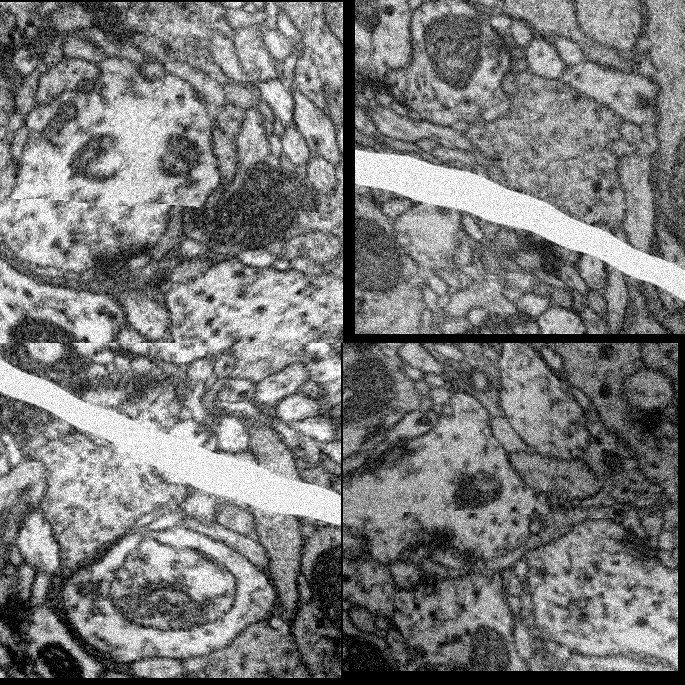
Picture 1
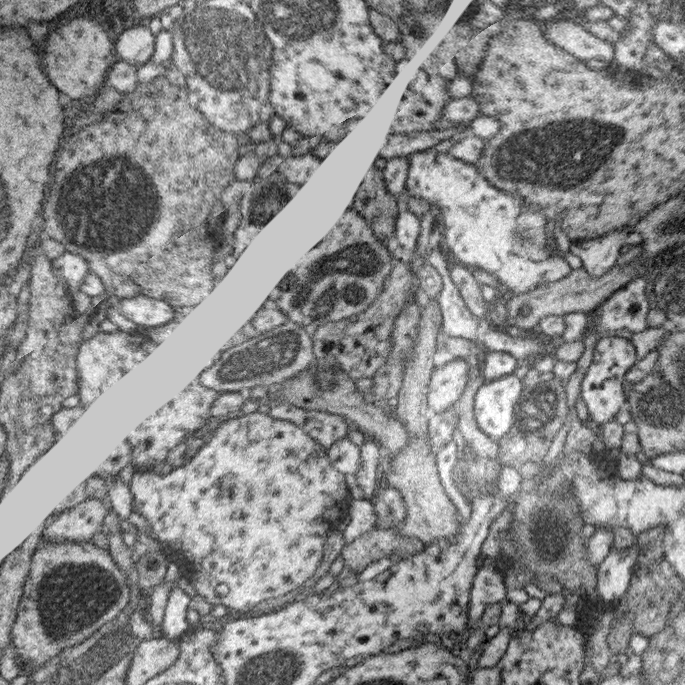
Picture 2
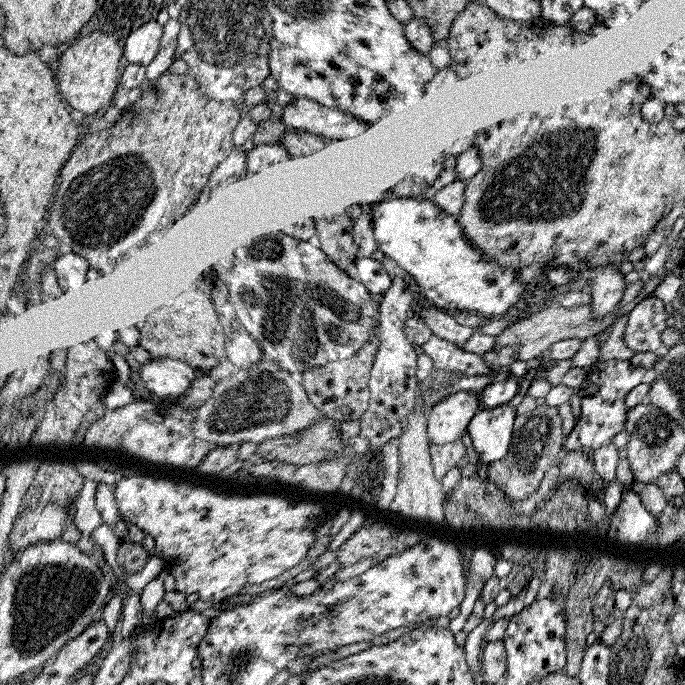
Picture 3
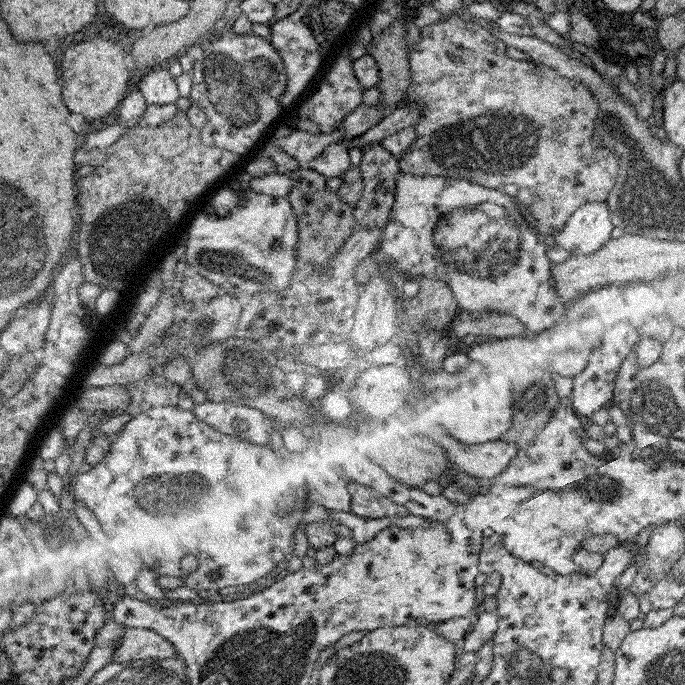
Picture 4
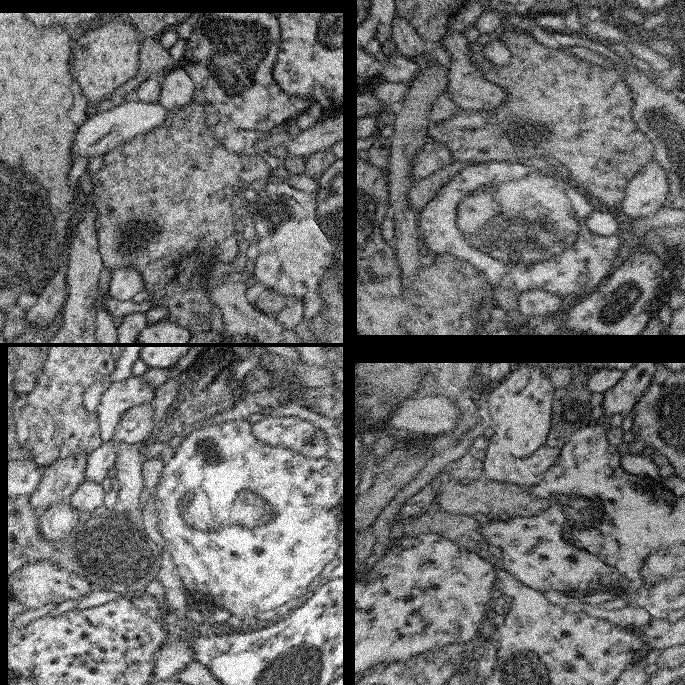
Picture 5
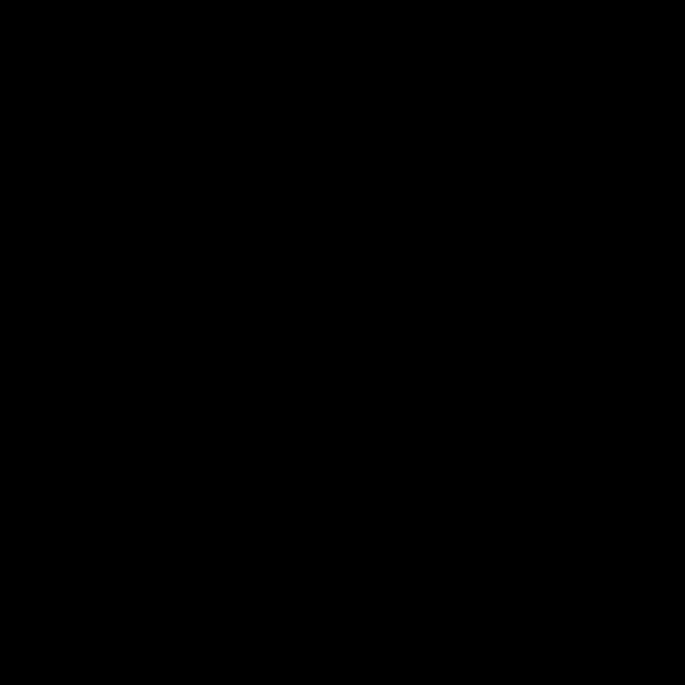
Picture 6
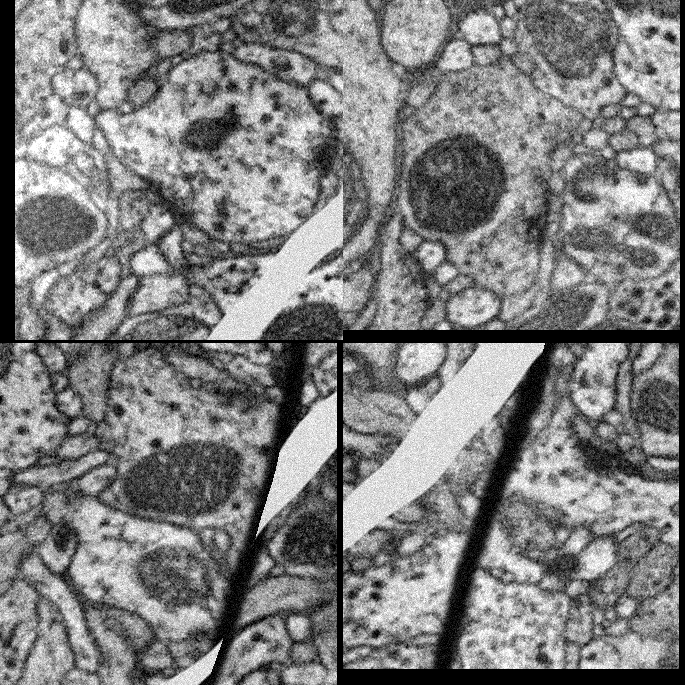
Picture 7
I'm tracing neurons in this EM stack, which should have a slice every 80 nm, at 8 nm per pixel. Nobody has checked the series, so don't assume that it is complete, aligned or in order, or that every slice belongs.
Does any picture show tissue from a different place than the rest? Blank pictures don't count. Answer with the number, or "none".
none

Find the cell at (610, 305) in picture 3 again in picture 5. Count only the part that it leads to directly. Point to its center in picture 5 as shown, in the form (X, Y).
(646, 193)

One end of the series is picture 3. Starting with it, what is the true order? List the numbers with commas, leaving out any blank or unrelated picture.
3, 2, 7, 4, 5, 1

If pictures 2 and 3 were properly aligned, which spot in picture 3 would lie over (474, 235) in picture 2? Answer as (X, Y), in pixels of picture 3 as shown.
(456, 287)

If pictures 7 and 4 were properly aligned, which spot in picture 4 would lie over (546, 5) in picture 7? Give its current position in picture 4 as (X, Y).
(216, 56)

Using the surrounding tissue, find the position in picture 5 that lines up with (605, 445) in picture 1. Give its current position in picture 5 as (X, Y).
(463, 465)

